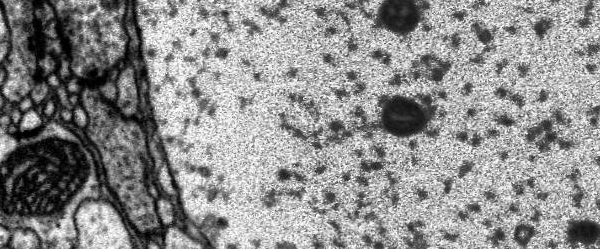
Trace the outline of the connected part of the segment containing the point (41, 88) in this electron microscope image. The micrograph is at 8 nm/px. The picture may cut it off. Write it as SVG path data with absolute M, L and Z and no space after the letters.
M40 79L40 81L36 83L36 87L32 89L30 97L32 97L34 105L40 105L40 103L44 103L44 99L48 97L48 93L50 93L50 87L48 87L48 83L46 83L44 79Z

